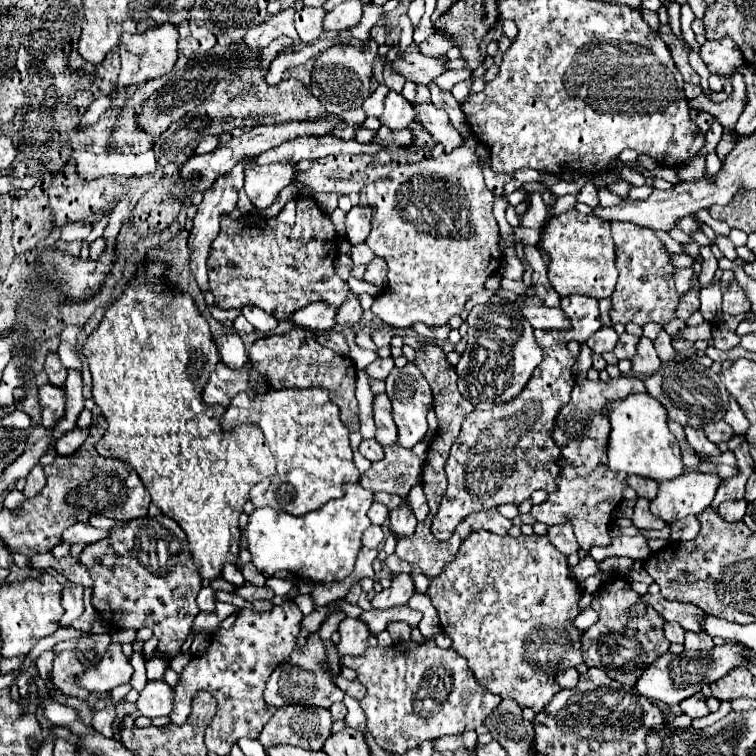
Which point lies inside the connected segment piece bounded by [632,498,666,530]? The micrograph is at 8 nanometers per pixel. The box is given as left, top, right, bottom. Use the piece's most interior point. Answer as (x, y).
(643, 518)

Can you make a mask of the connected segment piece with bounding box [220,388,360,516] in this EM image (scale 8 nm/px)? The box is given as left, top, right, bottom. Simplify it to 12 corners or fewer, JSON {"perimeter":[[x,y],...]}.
{"perimeter":[[324,388],[242,392],[220,420],[256,422],[276,474],[254,508],[304,516],[360,480]]}

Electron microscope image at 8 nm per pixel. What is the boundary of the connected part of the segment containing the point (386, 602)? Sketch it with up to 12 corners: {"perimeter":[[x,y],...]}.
{"perimeter":[[398,574],[392,586],[370,604],[376,610],[408,604],[414,594],[410,574]]}

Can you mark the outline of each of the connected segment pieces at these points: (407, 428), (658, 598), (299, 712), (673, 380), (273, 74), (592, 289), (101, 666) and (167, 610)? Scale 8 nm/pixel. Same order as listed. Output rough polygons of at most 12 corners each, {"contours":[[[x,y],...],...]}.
{"contours":[[[414,364],[386,378],[398,442],[414,448],[428,430],[432,390]],[[644,594],[630,616],[656,610],[666,622],[700,632],[704,616],[692,604],[670,602],[662,594]],[[290,704],[274,712],[258,740],[322,750],[328,710]],[[664,330],[662,364],[644,380],[672,420],[722,420],[728,390],[698,360],[682,358]],[[353,37],[316,40],[303,50],[281,54],[273,60],[266,83],[278,84],[286,70],[340,43],[368,50],[368,39]],[[574,208],[552,216],[540,248],[560,296],[610,298],[610,224]],[[120,644],[78,676],[78,686],[104,694],[128,684],[134,668]],[[172,518],[82,550],[92,606],[176,656],[202,588]]]}

